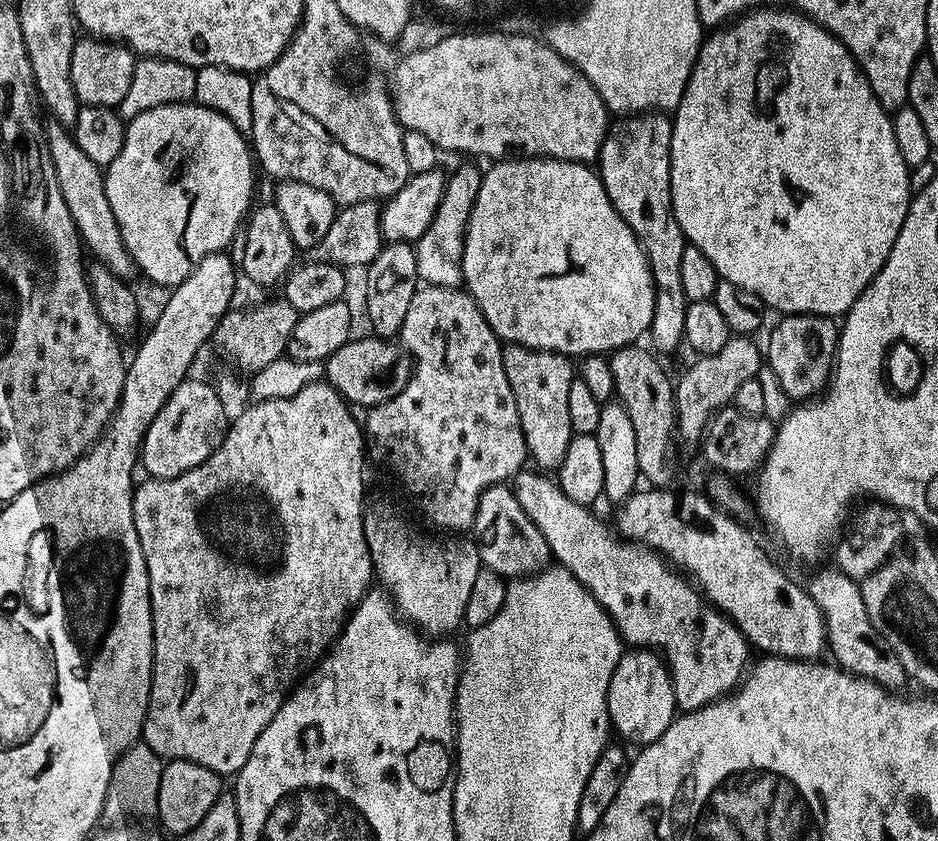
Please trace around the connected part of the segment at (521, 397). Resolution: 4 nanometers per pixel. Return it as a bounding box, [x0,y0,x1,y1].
[503,343,574,470]

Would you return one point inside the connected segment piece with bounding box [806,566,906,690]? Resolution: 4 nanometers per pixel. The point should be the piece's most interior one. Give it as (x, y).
(850, 636)

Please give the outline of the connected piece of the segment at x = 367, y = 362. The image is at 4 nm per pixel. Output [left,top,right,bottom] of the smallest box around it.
[323,336,414,410]

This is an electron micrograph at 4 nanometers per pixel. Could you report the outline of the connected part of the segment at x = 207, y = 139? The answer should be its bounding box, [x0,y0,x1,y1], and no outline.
[104,102,254,286]

